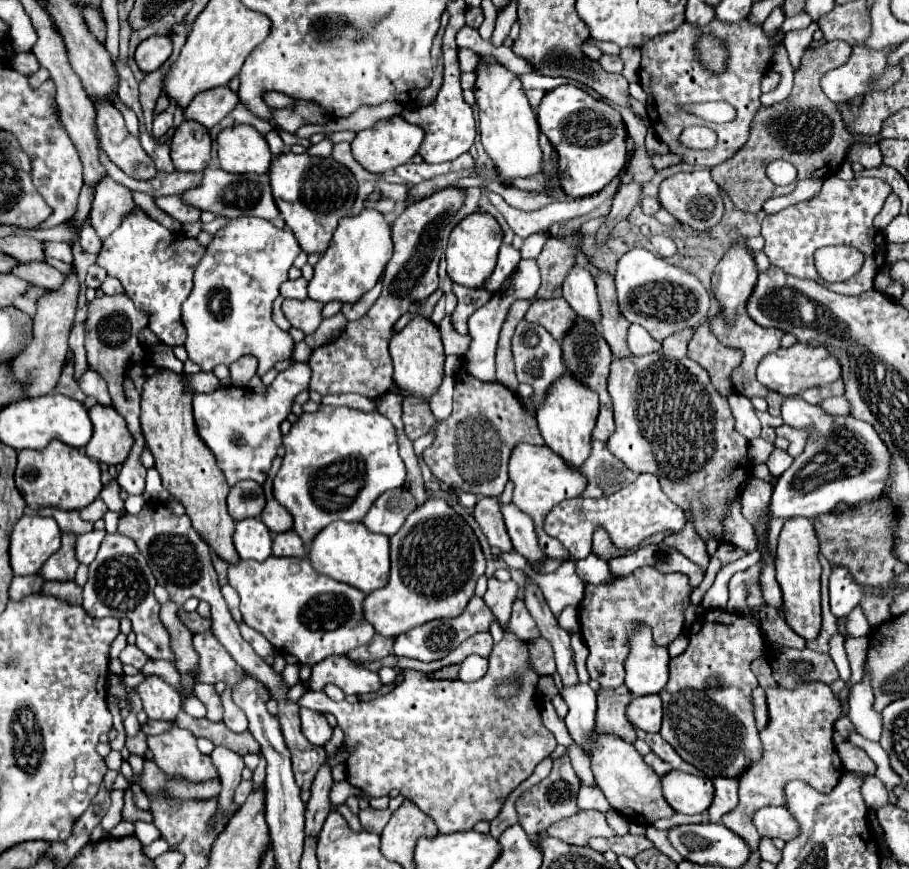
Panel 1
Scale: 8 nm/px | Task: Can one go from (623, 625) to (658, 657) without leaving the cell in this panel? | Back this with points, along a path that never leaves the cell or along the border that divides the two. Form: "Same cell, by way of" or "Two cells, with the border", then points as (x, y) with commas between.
Two cells, with the border (625, 684), (624, 663), (630, 652), (629, 636), (634, 634), (638, 627), (651, 627), (654, 641), (662, 647), (667, 647)

